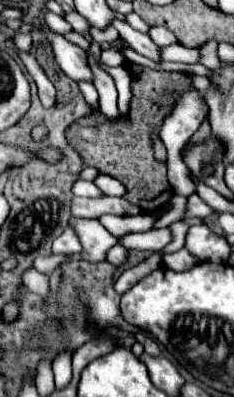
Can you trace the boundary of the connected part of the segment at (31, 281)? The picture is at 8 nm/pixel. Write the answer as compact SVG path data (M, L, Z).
M35 268L26 270L22 275L22 280L28 288L45 297L49 293L49 276L39 273Z

